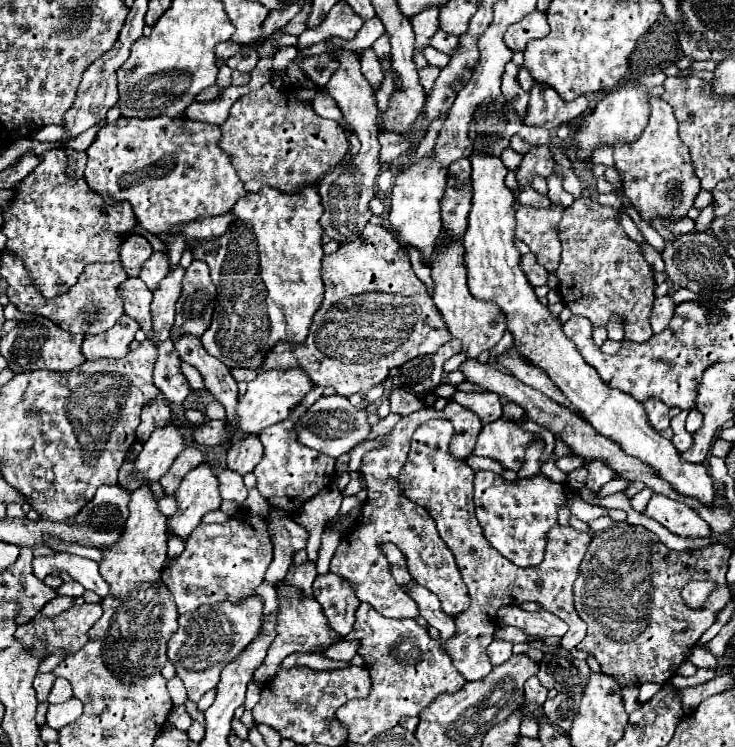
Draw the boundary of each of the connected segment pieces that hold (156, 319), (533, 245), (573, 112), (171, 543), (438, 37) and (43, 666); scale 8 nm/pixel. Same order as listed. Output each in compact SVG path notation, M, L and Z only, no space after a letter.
M175 265L163 283L159 283L157 291L153 291L153 303L151 303L151 315L153 315L153 333L159 335L159 339L171 337L173 317L175 317L175 303L181 295L181 279L185 269L181 265Z
M517 207L517 239L529 245L531 252L537 255L537 263L549 273L555 273L560 264L562 246L557 235L557 225L561 213L561 207Z
M535 83L529 93L529 109L525 113L523 123L553 131L559 125L565 125L571 119L583 115L585 111L587 111L587 97L579 97L577 101L567 103L557 95L555 89Z
M170 537L168 540L168 558L175 558L185 549L185 541L179 537Z
M439 29L439 31L433 35L431 45L433 45L437 51L445 53L445 55L453 55L455 49L459 47L459 39L457 39L455 35L447 35L447 33L443 33L443 31Z
M57 650L40 664L37 673L51 672L65 657L64 651Z

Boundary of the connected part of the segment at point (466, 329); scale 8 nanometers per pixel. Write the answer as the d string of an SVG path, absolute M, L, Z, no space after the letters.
M453 241L445 247L439 247L435 255L431 257L431 275L435 281L435 295L433 303L443 315L443 321L447 323L447 331L451 333L453 339L461 341L461 351L465 353L467 359L477 359L483 351L491 351L497 341L503 337L507 321L503 319L503 313L495 303L485 303L469 295L467 287L467 267L465 267L465 249L461 243Z

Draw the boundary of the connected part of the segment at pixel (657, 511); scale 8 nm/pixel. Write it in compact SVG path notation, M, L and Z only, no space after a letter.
M653 495L645 515L659 521L665 529L669 529L671 533L679 535L679 537L709 537L711 529L709 525L699 517L697 511L693 511L691 507L685 507L683 503L673 503L673 499L665 497L665 495Z

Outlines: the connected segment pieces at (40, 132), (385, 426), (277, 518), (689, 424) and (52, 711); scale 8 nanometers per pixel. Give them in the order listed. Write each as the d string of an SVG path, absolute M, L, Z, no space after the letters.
M47 125L35 131L32 137L39 142L53 142L63 139L67 134L67 130L63 126Z
M389 413L385 419L373 423L373 425L371 425L371 435L367 437L367 441L369 441L369 439L375 439L375 437L379 437L379 435L387 435L387 433L391 433L391 429L395 427L395 423L397 423L399 419L401 419L401 415Z
M271 511L267 517L267 525L271 527L271 543L273 543L273 561L267 569L265 581L277 585L285 579L289 565L293 563L291 557L295 551L305 549L307 543L307 529L297 525L291 515L283 515L283 511Z
M691 410L686 420L686 430L693 434L699 427L701 427L703 422L703 415L699 410Z
M75 697L69 699L67 703L61 703L61 705L49 705L47 725L53 729L61 729L61 727L73 723L75 719L79 719L81 713L83 713L83 703Z

